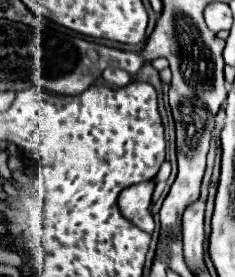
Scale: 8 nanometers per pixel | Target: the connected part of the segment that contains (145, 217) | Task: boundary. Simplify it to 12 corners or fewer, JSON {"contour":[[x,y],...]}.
{"contour":[[151,182],[119,194],[123,216],[145,232],[155,228],[149,212]]}

